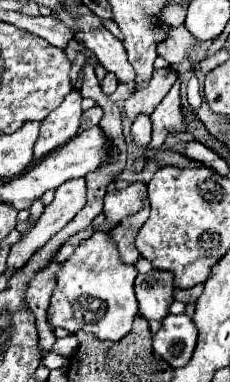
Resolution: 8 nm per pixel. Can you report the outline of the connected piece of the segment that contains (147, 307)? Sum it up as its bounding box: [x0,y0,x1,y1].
[136,269,174,321]

